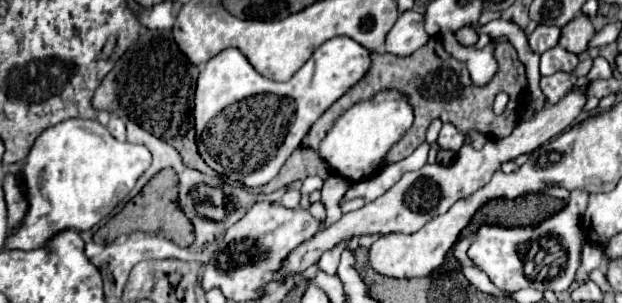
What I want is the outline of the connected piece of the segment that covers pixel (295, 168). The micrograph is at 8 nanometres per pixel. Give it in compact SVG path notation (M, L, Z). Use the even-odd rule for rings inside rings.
M432 37L424 47L420 47L418 51L414 51L412 55L400 57L400 55L392 55L392 53L372 53L372 67L366 73L366 77L362 81L358 81L344 97L340 97L318 121L316 125L310 127L306 139L302 141L302 145L288 157L288 161L284 163L284 167L280 169L280 173L276 175L276 179L272 179L270 183L266 183L264 187L256 187L254 193L272 193L276 189L288 187L290 183L298 181L298 179L306 179L310 175L318 175L322 179L328 179L332 175L332 171L328 171L328 163L324 163L324 159L320 159L320 155L316 155L316 147L320 147L324 135L332 129L332 123L336 123L336 119L348 109L354 107L356 103L364 101L364 99L372 99L372 95L376 95L376 91L386 91L386 89L396 89L400 91L406 99L408 105L414 111L414 123L412 127L402 135L402 139L398 143L394 143L388 151L388 155L384 155L384 163L380 163L380 169L402 161L404 157L412 155L412 151L424 143L424 135L426 129L430 125L430 121L434 121L436 117L440 117L442 121L450 121L462 135L464 135L464 143L470 145L470 133L478 131L482 135L494 135L496 139L500 137L508 137L512 133L512 129L518 123L518 113L520 113L520 103L516 103L526 91L528 91L528 81L526 81L526 73L524 73L524 65L516 55L516 49L508 43L508 41L498 41L496 43L496 51L494 57L498 61L498 71L496 75L490 79L490 83L478 87L472 83L466 63L454 59L452 55L448 55L442 47L442 41L438 37ZM498 93L508 93L510 95L510 105L506 105L502 115L496 115L492 111L492 103L496 99Z

